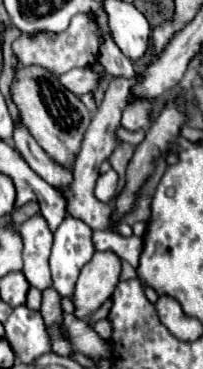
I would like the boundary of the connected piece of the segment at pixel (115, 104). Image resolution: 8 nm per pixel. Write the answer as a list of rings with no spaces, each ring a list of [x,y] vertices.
[[[137,71],[133,75],[133,79],[125,79],[125,77],[115,77],[111,79],[107,91],[105,91],[105,99],[103,103],[99,105],[99,111],[97,115],[93,115],[91,119],[91,125],[85,133],[85,139],[83,139],[83,147],[81,147],[81,153],[77,155],[77,161],[73,165],[73,181],[59,189],[61,195],[65,195],[65,201],[67,201],[67,215],[69,217],[75,217],[75,219],[80,219],[83,222],[87,223],[89,227],[93,230],[106,230],[106,231],[115,231],[123,237],[129,237],[133,235],[131,233],[131,227],[127,223],[119,223],[115,227],[109,225],[109,215],[111,215],[111,205],[107,203],[101,203],[95,199],[93,195],[93,187],[95,187],[95,181],[99,177],[99,165],[103,161],[109,159],[109,155],[113,153],[113,149],[117,147],[117,135],[115,135],[115,127],[119,125],[121,121],[121,113],[125,109],[125,99],[129,99],[129,87],[133,87],[133,83],[137,83],[137,79],[141,79],[141,71]]]

